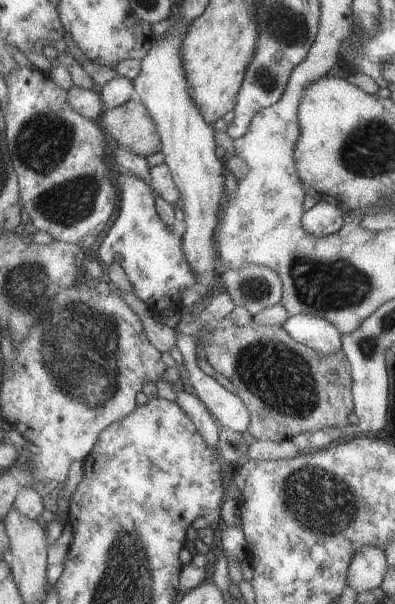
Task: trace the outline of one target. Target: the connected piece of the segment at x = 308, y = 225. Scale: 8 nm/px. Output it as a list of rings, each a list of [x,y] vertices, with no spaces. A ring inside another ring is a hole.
[[[316,202],[300,215],[300,227],[316,238],[335,233],[343,224],[342,211],[327,202]]]

